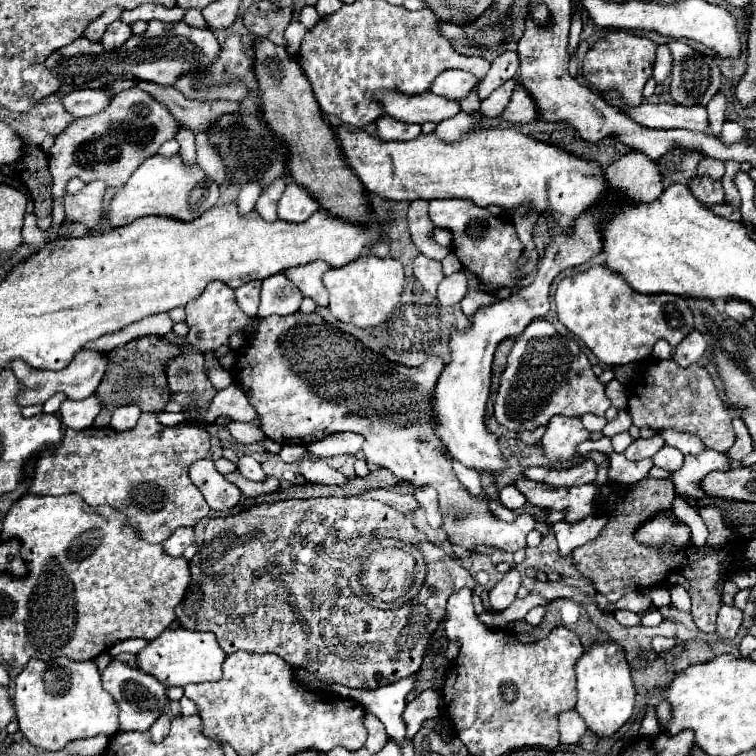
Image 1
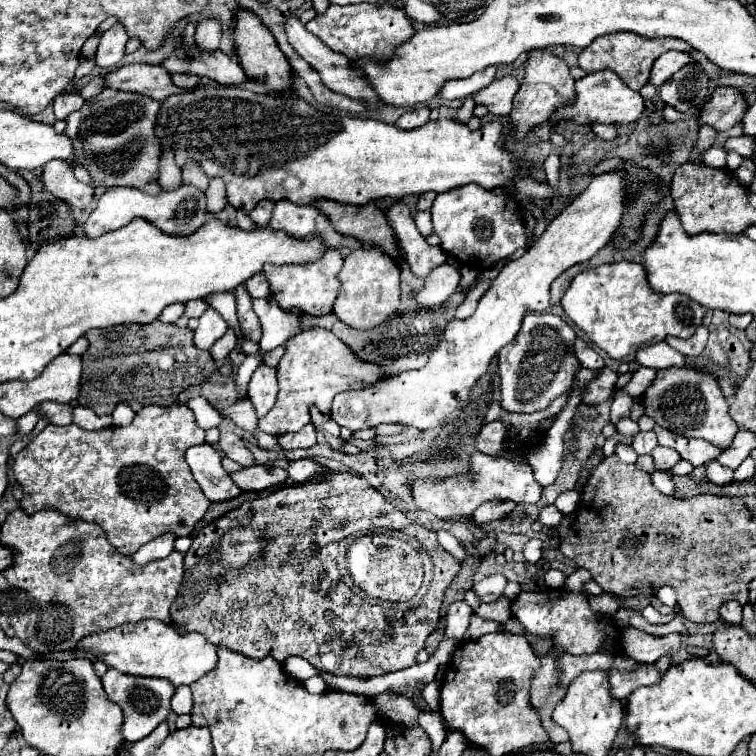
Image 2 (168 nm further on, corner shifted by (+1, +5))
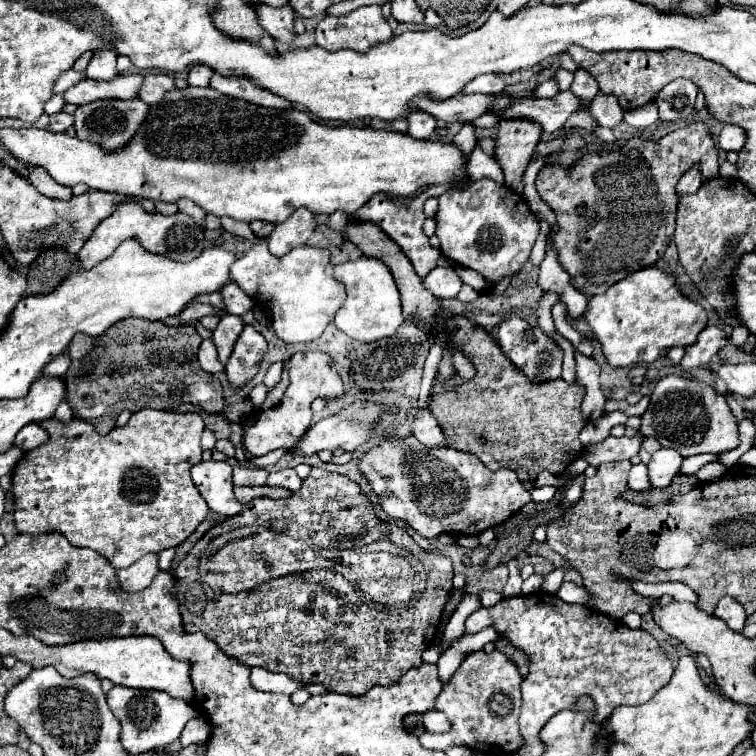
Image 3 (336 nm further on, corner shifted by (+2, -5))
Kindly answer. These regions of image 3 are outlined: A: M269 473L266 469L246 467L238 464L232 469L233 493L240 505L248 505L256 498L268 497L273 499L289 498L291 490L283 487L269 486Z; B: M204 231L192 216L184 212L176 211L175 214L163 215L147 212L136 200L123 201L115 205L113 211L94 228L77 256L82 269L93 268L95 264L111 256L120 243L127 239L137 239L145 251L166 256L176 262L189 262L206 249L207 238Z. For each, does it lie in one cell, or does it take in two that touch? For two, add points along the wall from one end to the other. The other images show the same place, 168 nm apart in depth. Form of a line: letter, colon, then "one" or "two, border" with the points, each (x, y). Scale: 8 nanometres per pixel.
A: two, border (267, 483), (263, 485), (233, 487)
B: one

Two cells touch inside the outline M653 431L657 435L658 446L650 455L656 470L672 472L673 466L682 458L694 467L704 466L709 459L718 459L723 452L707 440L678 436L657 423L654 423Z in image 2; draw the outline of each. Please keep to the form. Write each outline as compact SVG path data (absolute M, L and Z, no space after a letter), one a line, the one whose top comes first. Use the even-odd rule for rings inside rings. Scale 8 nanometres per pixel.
M654 423L653 431L657 435L658 445L673 448L678 452L680 458L694 467L704 466L709 459L718 459L723 452L723 449L707 440L678 436L657 423Z
M660 445L656 446L650 455L653 459L655 469L663 472L672 472L673 466L682 459L679 457L678 452L673 450L673 448Z

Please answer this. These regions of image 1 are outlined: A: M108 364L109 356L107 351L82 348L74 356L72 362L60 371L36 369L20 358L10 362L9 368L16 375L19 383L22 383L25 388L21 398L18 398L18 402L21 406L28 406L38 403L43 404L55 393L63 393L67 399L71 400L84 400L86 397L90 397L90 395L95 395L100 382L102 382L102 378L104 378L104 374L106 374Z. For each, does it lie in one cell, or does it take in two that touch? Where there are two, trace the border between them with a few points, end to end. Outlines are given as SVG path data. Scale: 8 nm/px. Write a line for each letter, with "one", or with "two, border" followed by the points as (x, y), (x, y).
A: one

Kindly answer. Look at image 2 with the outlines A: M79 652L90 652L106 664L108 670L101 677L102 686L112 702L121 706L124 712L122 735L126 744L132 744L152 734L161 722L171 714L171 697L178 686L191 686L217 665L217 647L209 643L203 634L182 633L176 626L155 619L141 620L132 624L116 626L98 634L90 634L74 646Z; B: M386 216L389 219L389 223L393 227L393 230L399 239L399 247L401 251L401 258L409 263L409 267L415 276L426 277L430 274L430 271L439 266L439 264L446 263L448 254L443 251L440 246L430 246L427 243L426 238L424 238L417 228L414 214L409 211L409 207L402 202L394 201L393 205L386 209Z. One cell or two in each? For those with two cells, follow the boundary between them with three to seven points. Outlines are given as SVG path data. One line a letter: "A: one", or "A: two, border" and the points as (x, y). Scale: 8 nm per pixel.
A: two, border (108, 669), (118, 669), (130, 675), (164, 678), (175, 688)
B: one

